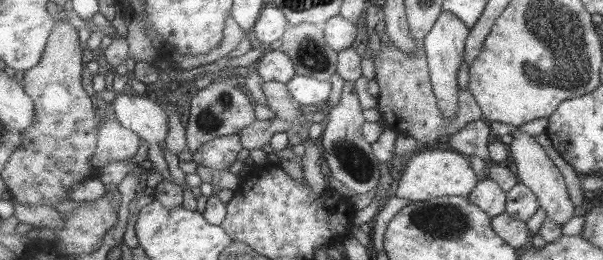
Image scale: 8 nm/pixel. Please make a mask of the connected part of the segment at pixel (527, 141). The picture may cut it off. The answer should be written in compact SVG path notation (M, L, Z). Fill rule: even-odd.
M512 128L510 133L513 136L513 141L509 144L510 152L517 168L518 178L537 194L538 200L540 201L540 208L546 212L547 218L558 222L560 226L568 224L575 215L579 214L580 210L570 200L570 194L568 194L568 188L566 188L566 180L564 180L564 176L560 172L560 167L556 166L550 160L550 156L534 140L534 136L530 136L515 128Z

